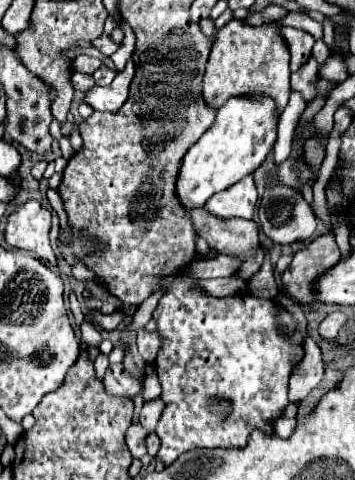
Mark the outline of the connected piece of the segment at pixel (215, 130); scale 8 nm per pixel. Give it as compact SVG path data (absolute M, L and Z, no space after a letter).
M230 98L216 114L216 122L186 152L176 180L176 196L184 208L200 208L214 194L252 174L276 142L276 104L270 98Z

